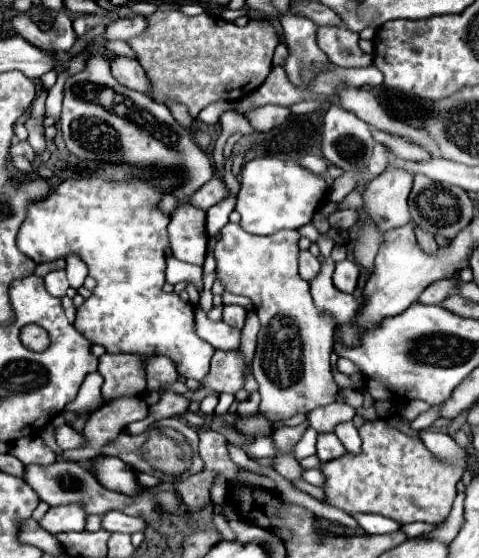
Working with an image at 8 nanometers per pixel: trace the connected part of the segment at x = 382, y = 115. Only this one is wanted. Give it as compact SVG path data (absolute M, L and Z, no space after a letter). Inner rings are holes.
M344 87L344 89L340 89L338 99L340 99L344 109L352 111L356 117L366 121L370 127L388 131L392 135L404 135L408 139L416 139L416 143L422 143L422 147L428 149L434 157L440 157L440 155L436 155L436 149L432 149L432 139L428 139L428 133L424 129L414 129L412 125L406 125L406 123L402 123L398 119L392 119L380 107L380 103L376 101L372 91L364 89L364 87L362 89Z

